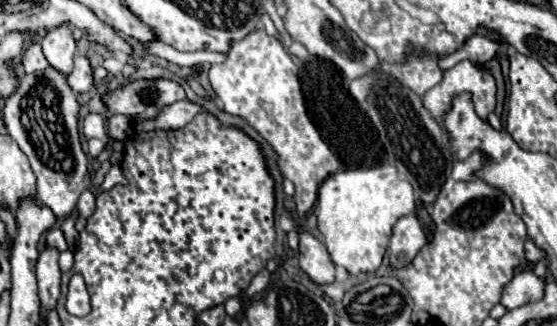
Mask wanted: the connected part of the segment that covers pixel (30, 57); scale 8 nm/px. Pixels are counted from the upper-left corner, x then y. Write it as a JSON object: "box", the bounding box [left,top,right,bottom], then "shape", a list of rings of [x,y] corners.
{"box":[23,42,49,74],"shape":[[[33,42],[31,46],[27,46],[27,50],[25,50],[25,54],[23,54],[23,68],[25,68],[25,72],[27,72],[27,74],[39,72],[39,70],[43,70],[43,68],[47,68],[47,66],[49,66],[49,64],[47,64],[41,48],[39,48],[39,42]]]}

